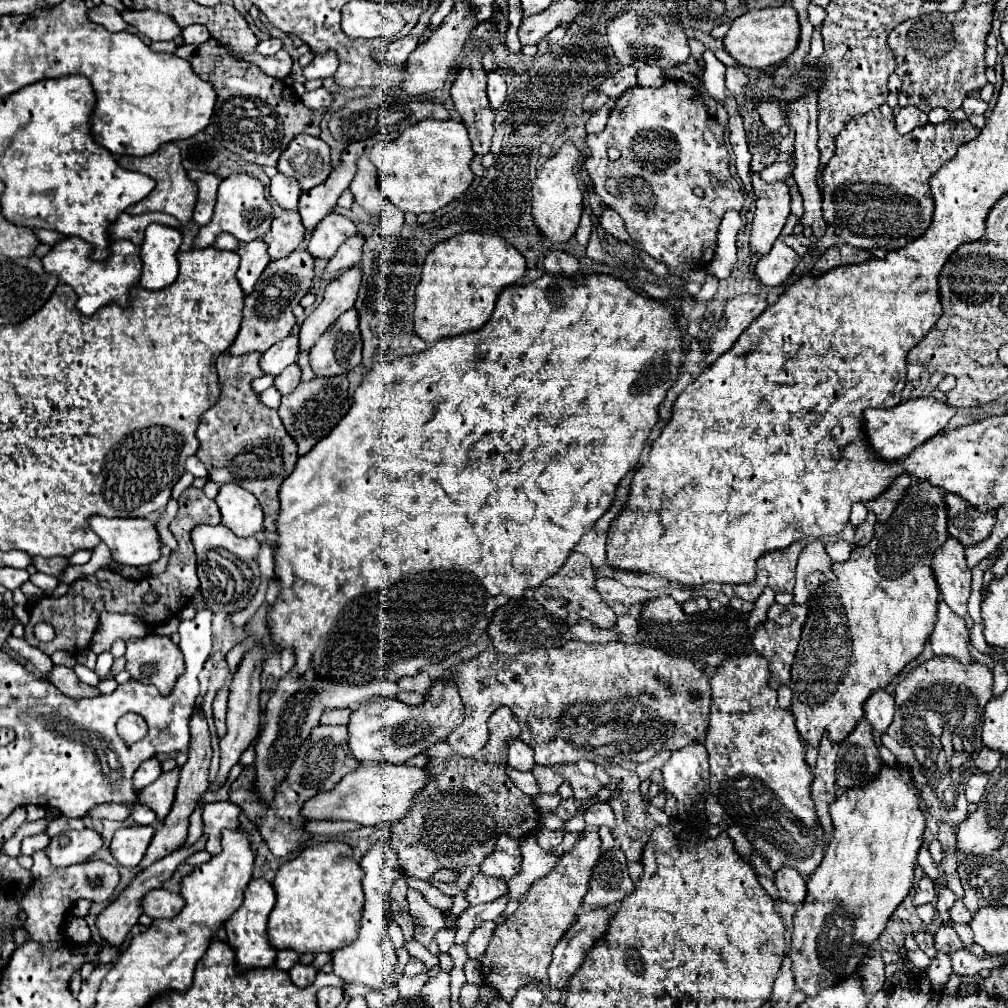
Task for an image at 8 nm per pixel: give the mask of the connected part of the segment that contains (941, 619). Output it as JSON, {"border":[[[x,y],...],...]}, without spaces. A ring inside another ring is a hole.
{"border":[[[942,600],[938,604],[938,620],[930,636],[930,644],[936,656],[952,656],[962,664],[972,664],[970,654],[970,632],[962,616],[956,616]]]}

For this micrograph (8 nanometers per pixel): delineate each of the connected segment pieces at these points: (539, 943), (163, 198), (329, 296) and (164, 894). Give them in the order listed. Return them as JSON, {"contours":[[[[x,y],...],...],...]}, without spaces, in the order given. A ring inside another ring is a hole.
{"contours":[[[[584,832],[570,852],[558,858],[558,864],[548,876],[536,880],[532,888],[518,900],[518,908],[502,924],[496,926],[492,942],[480,958],[484,980],[498,990],[500,996],[516,996],[516,990],[532,980],[548,984],[548,966],[552,950],[570,928],[580,912],[580,902],[588,892],[592,868],[600,858],[600,834]]],[[[168,142],[162,144],[154,154],[136,158],[136,156],[118,156],[118,164],[126,170],[136,170],[142,172],[146,176],[150,176],[156,182],[156,188],[138,204],[132,204],[126,212],[132,216],[144,214],[144,212],[164,212],[168,216],[174,216],[180,222],[180,228],[186,228],[186,224],[192,220],[192,210],[196,206],[196,184],[192,184],[192,180],[188,180],[186,170],[182,168],[182,158],[180,158],[180,150],[176,144]]],[[[358,268],[346,270],[344,274],[340,274],[336,280],[328,284],[318,308],[312,314],[308,314],[306,320],[302,322],[302,330],[298,336],[300,338],[298,352],[308,352],[320,340],[320,336],[328,330],[328,326],[334,324],[334,320],[342,312],[352,308],[358,288],[360,288]]],[[[156,888],[156,890],[150,890],[140,900],[140,906],[150,918],[172,918],[180,912],[180,908],[184,906],[184,900],[182,896],[172,894],[164,888]]]]}

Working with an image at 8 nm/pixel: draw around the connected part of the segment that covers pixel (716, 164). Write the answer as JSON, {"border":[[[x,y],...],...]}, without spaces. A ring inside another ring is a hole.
{"border":[[[664,80],[658,88],[634,86],[626,90],[614,104],[608,124],[600,134],[590,134],[588,146],[592,154],[588,156],[584,168],[594,184],[594,192],[604,200],[604,204],[616,210],[628,234],[636,244],[648,252],[658,262],[664,262],[670,274],[680,276],[688,270],[706,268],[716,252],[718,226],[726,210],[742,210],[744,194],[738,180],[730,172],[730,158],[724,146],[724,130],[714,116],[708,114],[696,88],[688,86],[684,80]],[[614,146],[620,150],[620,158],[610,162],[606,150]],[[614,178],[618,182],[618,194],[606,190],[606,180]],[[694,188],[702,188],[704,196],[696,196]]]}

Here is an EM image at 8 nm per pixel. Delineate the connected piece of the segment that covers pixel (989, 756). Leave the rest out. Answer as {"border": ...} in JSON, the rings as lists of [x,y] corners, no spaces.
{"border":[[[982,748],[978,758],[976,758],[976,768],[984,770],[984,772],[992,772],[998,766],[1000,758],[1002,758],[1002,752],[990,750],[990,748]]]}

